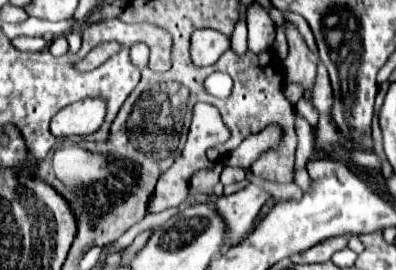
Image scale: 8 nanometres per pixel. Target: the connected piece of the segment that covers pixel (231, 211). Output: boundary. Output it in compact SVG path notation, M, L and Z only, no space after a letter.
M250 183L236 195L220 197L220 205L214 205L226 221L226 247L240 243L252 229L262 205L270 195L258 185Z

